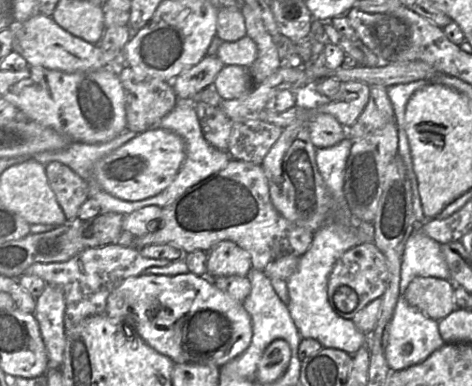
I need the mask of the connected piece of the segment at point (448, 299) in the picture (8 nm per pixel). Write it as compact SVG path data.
M418 276L412 279L404 297L429 318L441 320L456 308L454 290L455 285L450 280Z

